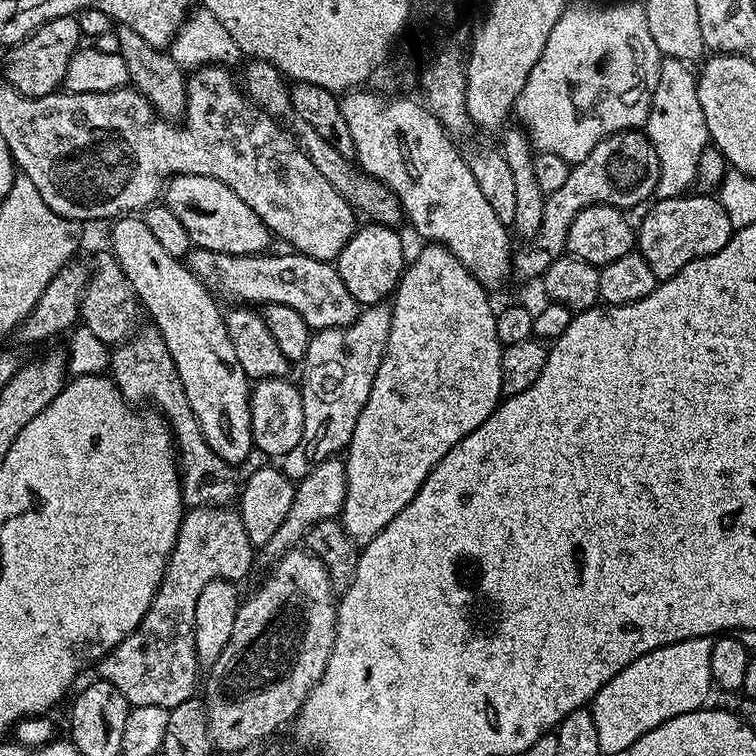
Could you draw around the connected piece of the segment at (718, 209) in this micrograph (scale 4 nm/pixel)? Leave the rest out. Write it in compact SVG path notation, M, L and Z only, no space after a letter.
M692 195L672 196L668 200L657 199L651 205L653 208L645 214L644 221L638 224L638 251L641 256L646 258L646 262L650 262L650 270L654 270L657 278L673 276L678 274L678 270L682 270L682 266L686 266L692 260L710 254L718 254L718 250L722 250L722 246L726 246L726 242L733 234L734 229L730 218L715 195Z

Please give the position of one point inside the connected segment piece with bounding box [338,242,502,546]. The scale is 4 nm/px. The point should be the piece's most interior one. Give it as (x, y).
(440, 376)

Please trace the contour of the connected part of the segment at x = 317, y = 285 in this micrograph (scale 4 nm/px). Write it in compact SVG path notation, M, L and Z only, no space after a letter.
M193 247L186 257L186 265L212 294L221 292L226 299L236 300L232 302L251 302L256 306L290 306L290 310L298 310L298 314L302 314L313 330L341 328L360 317L362 305L352 297L350 290L346 290L346 286L342 286L335 263L299 254L272 255L231 256Z

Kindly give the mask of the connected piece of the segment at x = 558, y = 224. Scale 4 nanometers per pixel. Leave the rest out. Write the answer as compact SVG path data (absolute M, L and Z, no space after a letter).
M629 130L606 136L594 146L594 150L590 150L590 154L586 154L581 164L573 167L570 178L566 178L559 190L545 195L542 226L538 226L538 234L527 241L528 248L515 253L515 275L524 280L543 277L547 268L565 251L570 222L574 222L576 215L586 210L586 206L605 204L621 210L636 208L643 200L651 201L656 196L659 177L658 154L654 154L654 146L643 131Z

